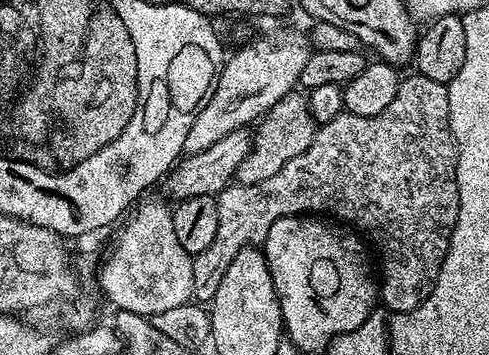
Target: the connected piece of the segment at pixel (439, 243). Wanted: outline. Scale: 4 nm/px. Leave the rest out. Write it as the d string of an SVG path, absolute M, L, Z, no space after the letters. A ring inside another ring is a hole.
M411 73L407 79L405 76L399 82L396 98L392 100L392 105L388 105L388 109L384 109L384 113L376 113L376 117L356 117L345 113L337 115L315 130L312 145L308 145L300 157L292 157L292 161L288 161L288 165L284 165L276 177L268 177L268 181L260 181L256 185L225 187L216 197L216 237L212 245L204 249L204 253L193 256L193 298L203 305L209 305L216 297L216 289L220 289L220 280L224 278L228 265L232 265L232 257L236 257L240 249L261 244L276 221L289 215L321 213L335 220L343 219L338 220L343 224L353 225L369 240L372 247L374 242L373 250L382 254L380 303L387 307L387 312L411 311L420 306L432 293L450 248L460 205L456 181L458 147L450 131L446 88L447 84L428 81L428 77Z

